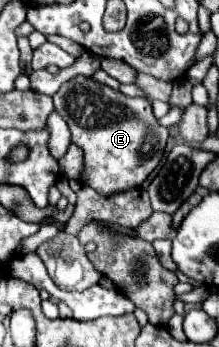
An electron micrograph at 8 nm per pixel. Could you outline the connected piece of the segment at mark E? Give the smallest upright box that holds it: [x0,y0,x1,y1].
[53,76,169,196]

